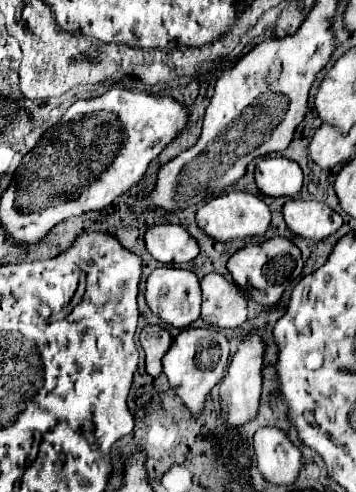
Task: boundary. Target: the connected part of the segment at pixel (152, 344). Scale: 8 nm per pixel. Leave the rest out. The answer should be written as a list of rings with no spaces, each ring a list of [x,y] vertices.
[[[147,325],[147,327],[143,327],[143,331],[139,335],[139,341],[141,341],[141,347],[147,355],[147,359],[145,359],[147,373],[151,377],[157,377],[163,371],[161,359],[173,343],[171,333],[165,327],[159,327],[159,325]]]

